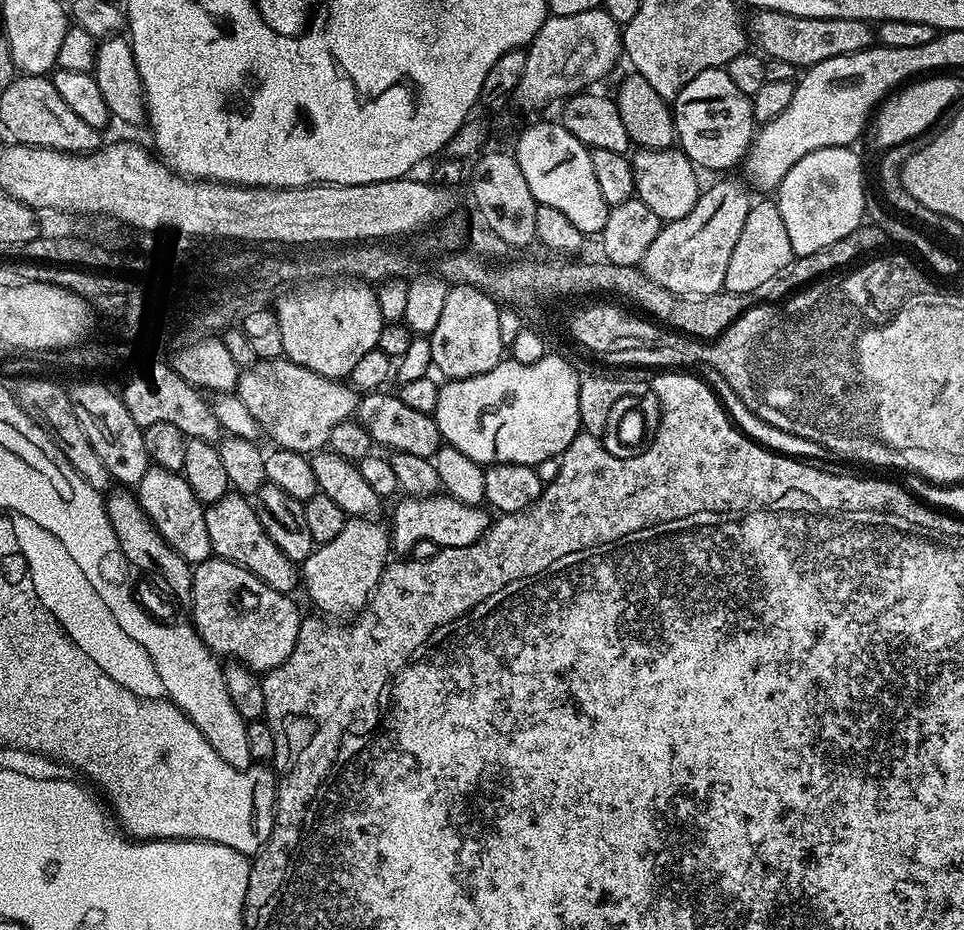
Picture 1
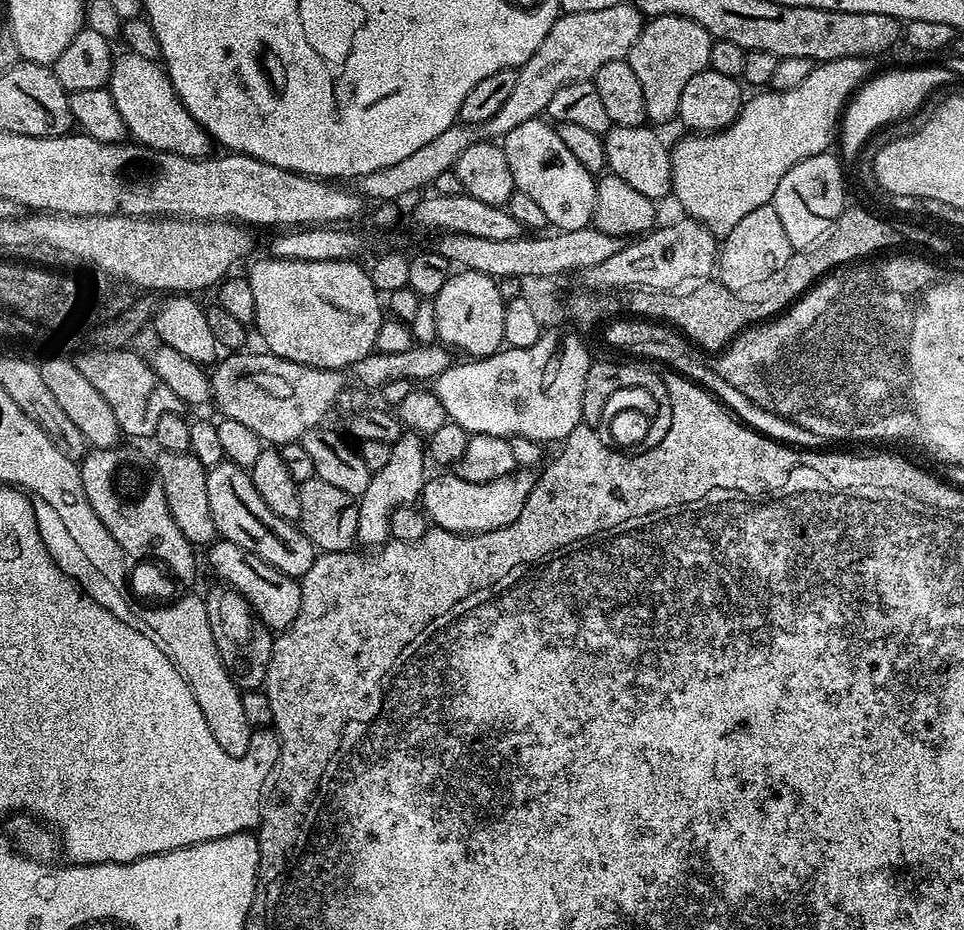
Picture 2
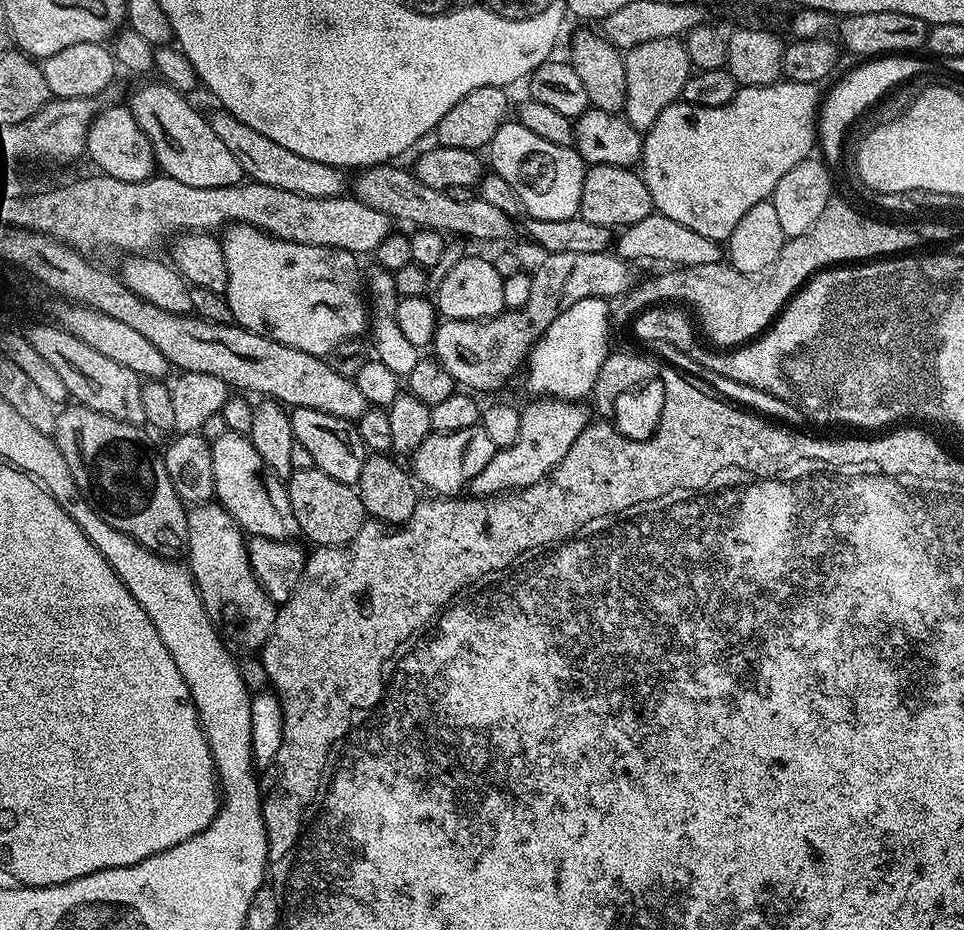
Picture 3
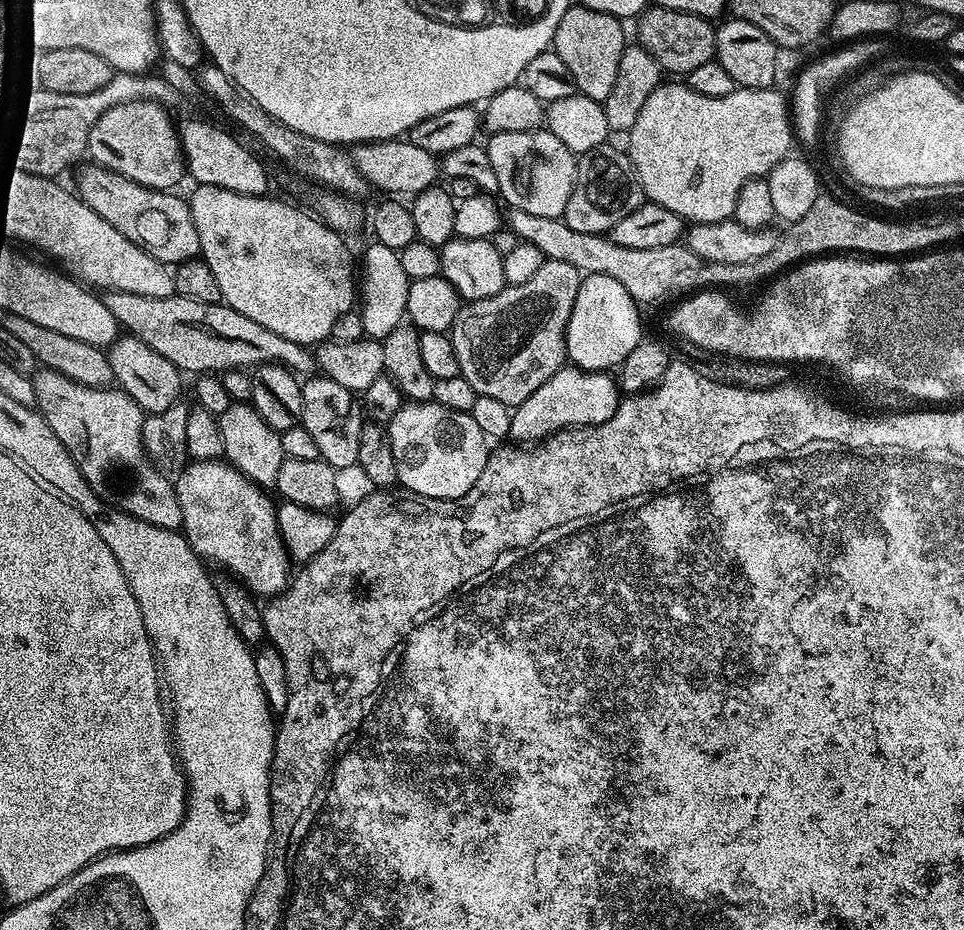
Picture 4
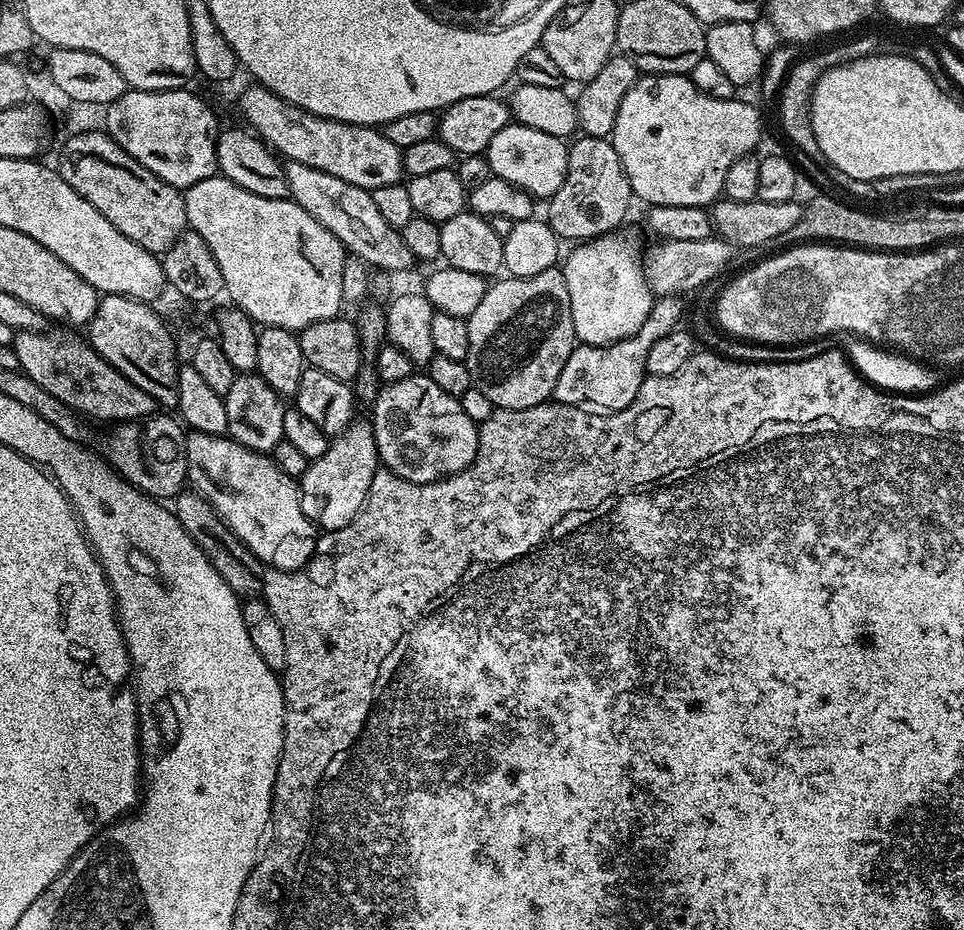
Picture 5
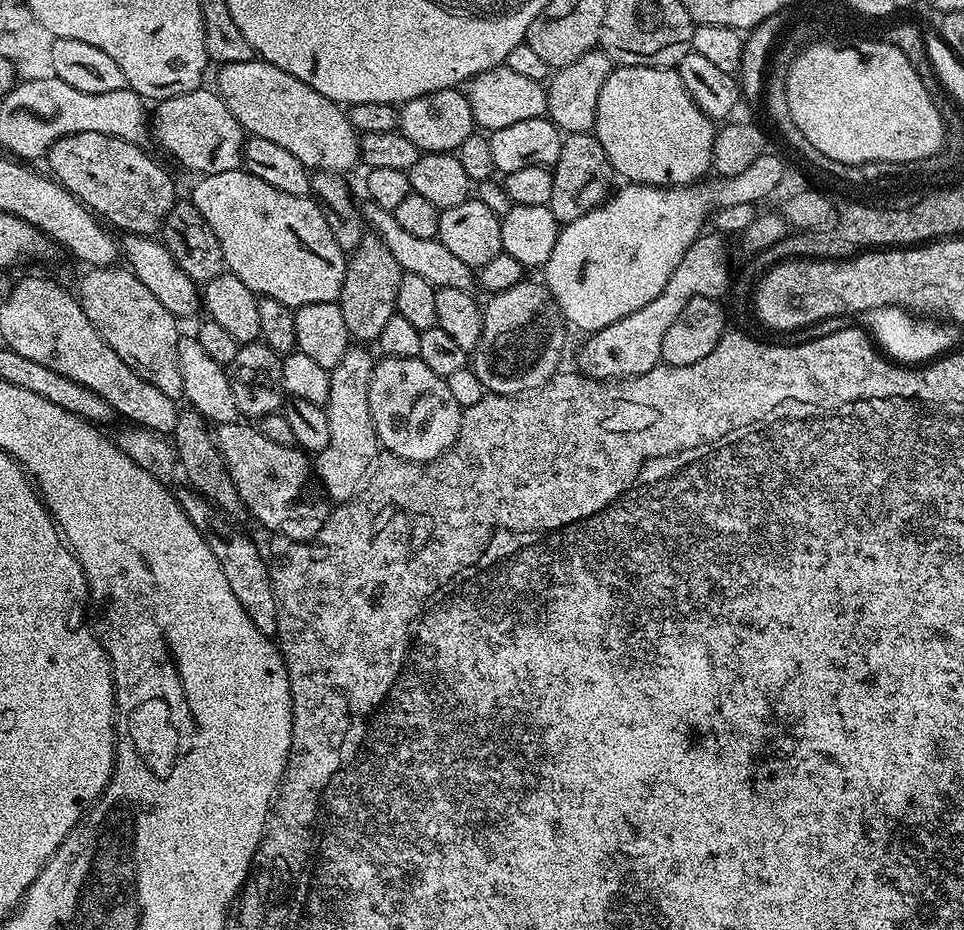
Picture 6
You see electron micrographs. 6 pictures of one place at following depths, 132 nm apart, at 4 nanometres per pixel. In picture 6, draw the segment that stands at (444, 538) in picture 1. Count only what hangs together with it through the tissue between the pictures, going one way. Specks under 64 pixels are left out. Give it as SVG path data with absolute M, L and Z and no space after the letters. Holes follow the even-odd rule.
M701 234L696 241L682 254L682 262L670 274L670 282L654 298L654 302L646 302L642 310L634 310L634 314L626 314L626 318L618 318L610 326L591 333L584 344L584 349L576 356L575 367L592 380L617 380L629 376L641 376L661 363L660 351L662 338L666 338L666 330L670 330L674 318L682 314L686 302L699 296L723 297L733 283L733 273L728 273L728 252L724 249L725 237L720 234Z

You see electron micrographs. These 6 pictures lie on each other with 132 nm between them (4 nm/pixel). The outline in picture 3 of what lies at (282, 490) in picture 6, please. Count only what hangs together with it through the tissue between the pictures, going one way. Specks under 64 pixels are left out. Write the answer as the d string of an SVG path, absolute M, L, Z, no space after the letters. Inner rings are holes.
M219 502L189 511L187 556L186 564L196 579L206 614L221 637L233 649L245 648L243 651L248 654L263 649L274 630L278 605L268 597L250 566L244 529Z

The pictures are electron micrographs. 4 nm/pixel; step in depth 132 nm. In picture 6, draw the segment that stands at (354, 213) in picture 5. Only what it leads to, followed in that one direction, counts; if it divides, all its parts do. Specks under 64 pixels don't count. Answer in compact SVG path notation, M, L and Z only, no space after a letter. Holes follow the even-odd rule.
M367 201L365 205L360 210L363 221L375 235L379 236L394 258L398 259L399 266L404 272L418 274L435 288L466 289L468 291L474 288L476 284L475 271L460 258L455 257L450 250L447 250L438 238L417 238L398 225L392 212L382 210L372 201Z

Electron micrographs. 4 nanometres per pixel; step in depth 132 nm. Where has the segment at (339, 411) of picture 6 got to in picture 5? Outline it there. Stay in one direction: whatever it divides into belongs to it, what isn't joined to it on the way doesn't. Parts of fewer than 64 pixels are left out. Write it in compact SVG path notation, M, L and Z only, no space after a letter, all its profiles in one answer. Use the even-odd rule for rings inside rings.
M371 423L349 424L341 436L331 437L328 452L311 461L308 469L298 477L302 514L306 514L306 518L324 532L344 528L363 509L370 482L377 470L376 439Z

